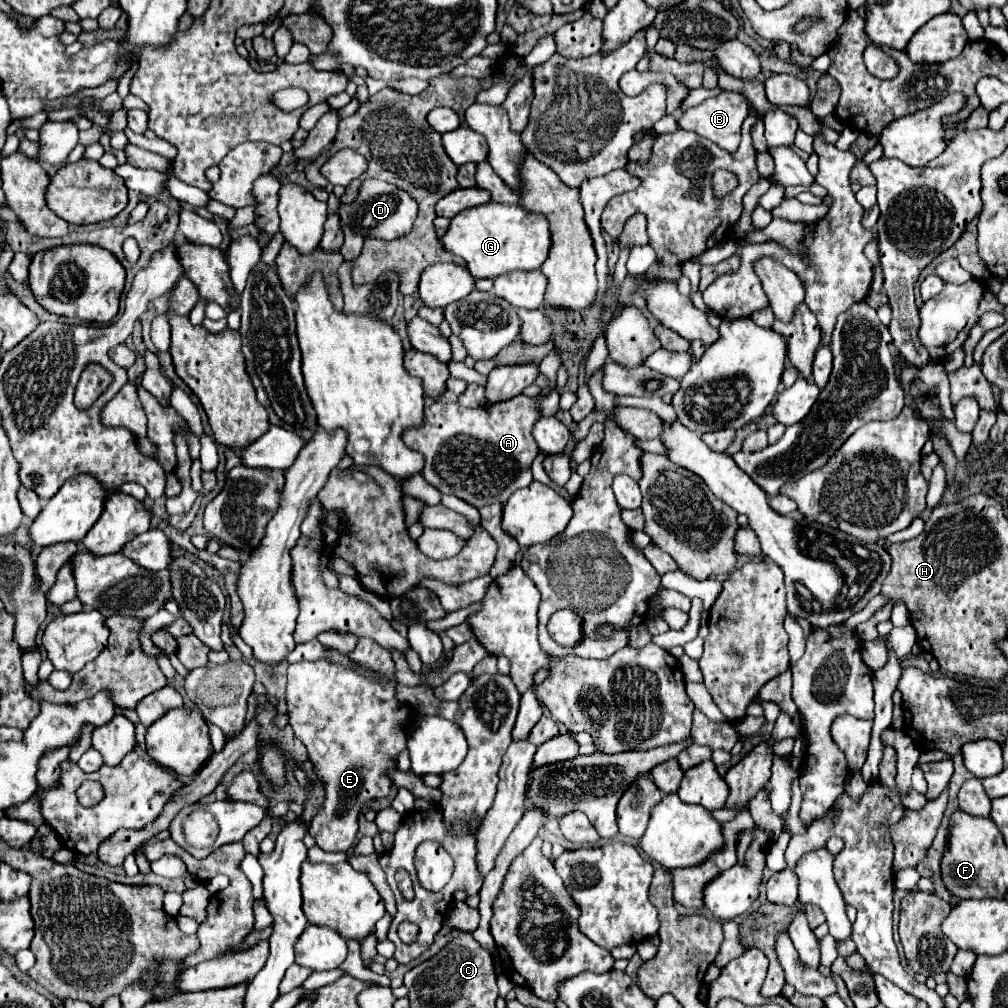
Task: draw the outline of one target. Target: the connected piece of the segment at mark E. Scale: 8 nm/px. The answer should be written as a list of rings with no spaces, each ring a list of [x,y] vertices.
[[[326,660],[288,666],[286,704],[290,726],[308,748],[316,776],[326,788],[324,808],[310,822],[308,834],[324,852],[346,852],[356,838],[360,808],[390,792],[386,770],[394,768],[394,758],[406,748],[404,726],[412,708],[394,698],[392,686],[372,684]]]

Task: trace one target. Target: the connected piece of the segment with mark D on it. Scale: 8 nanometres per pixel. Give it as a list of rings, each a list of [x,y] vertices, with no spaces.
[[[362,180],[358,196],[352,204],[340,204],[338,216],[344,226],[352,232],[360,232],[362,236],[378,238],[378,240],[396,240],[412,230],[412,224],[418,214],[418,202],[402,188],[382,180]]]

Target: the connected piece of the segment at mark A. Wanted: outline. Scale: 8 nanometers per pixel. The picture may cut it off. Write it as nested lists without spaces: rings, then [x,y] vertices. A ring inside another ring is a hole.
[[[542,390],[540,396],[528,398],[524,394],[516,396],[514,400],[488,404],[480,408],[464,408],[458,402],[434,402],[430,408],[426,408],[426,424],[420,430],[404,432],[404,442],[412,450],[424,454],[424,478],[438,488],[442,494],[454,494],[462,498],[468,504],[474,504],[476,508],[482,508],[486,504],[500,502],[504,504],[510,494],[518,488],[526,488],[532,482],[530,466],[538,456],[538,446],[532,436],[532,429],[540,414],[540,398],[546,396],[548,390]]]

